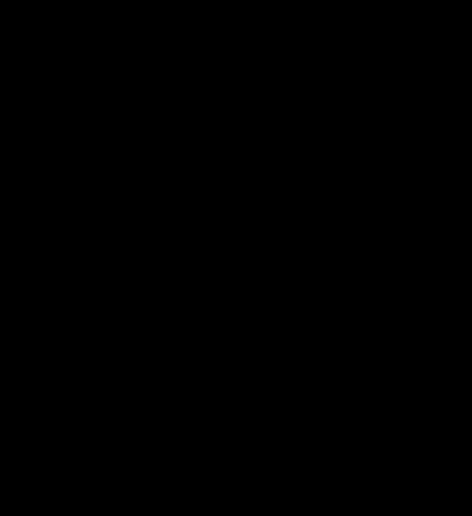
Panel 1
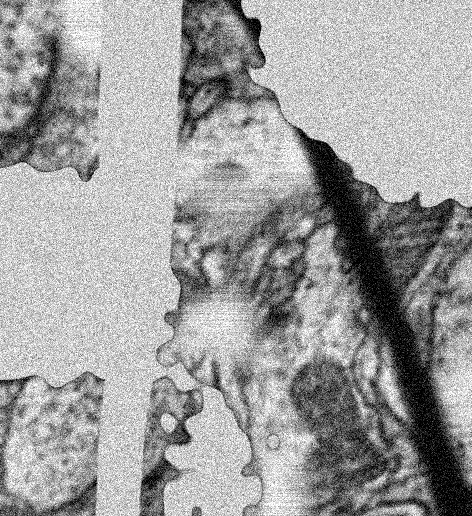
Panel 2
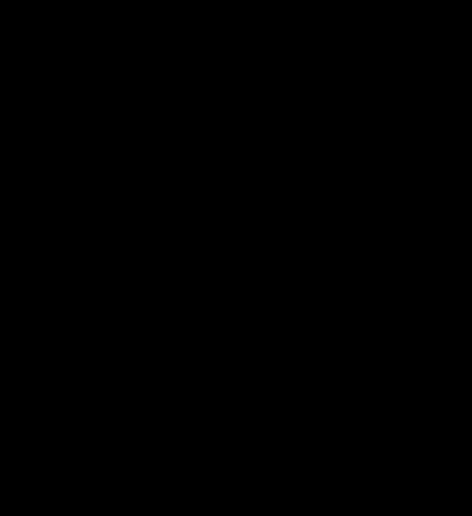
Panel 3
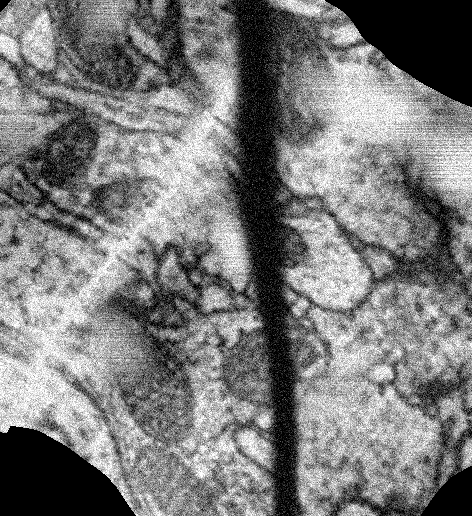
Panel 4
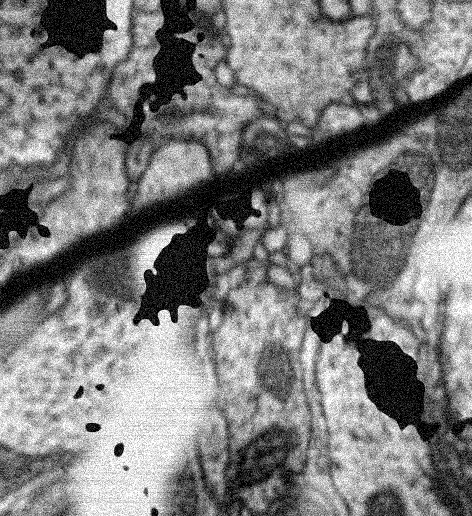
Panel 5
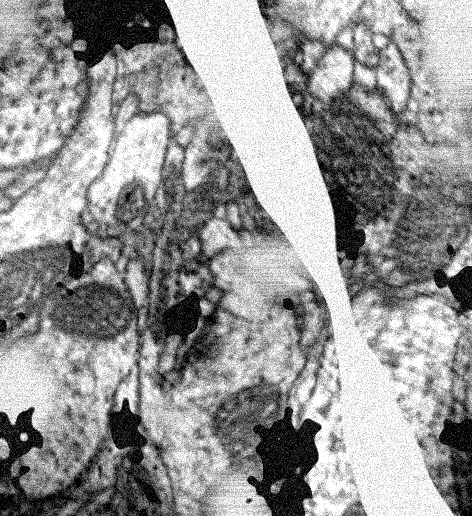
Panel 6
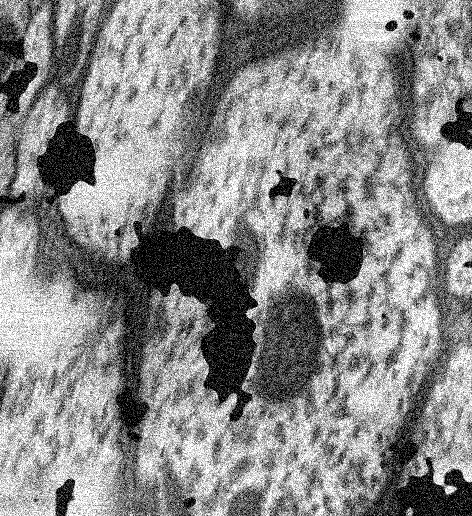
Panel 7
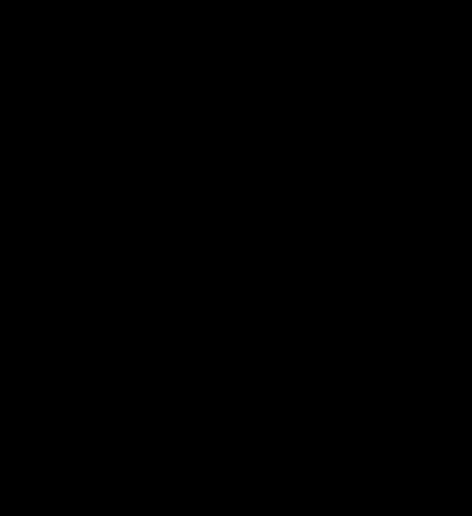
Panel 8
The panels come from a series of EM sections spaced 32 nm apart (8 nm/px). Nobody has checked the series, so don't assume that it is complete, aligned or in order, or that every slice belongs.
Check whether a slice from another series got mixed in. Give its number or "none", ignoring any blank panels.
7

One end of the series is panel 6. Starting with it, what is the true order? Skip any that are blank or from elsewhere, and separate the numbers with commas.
6, 2, 4, 5

